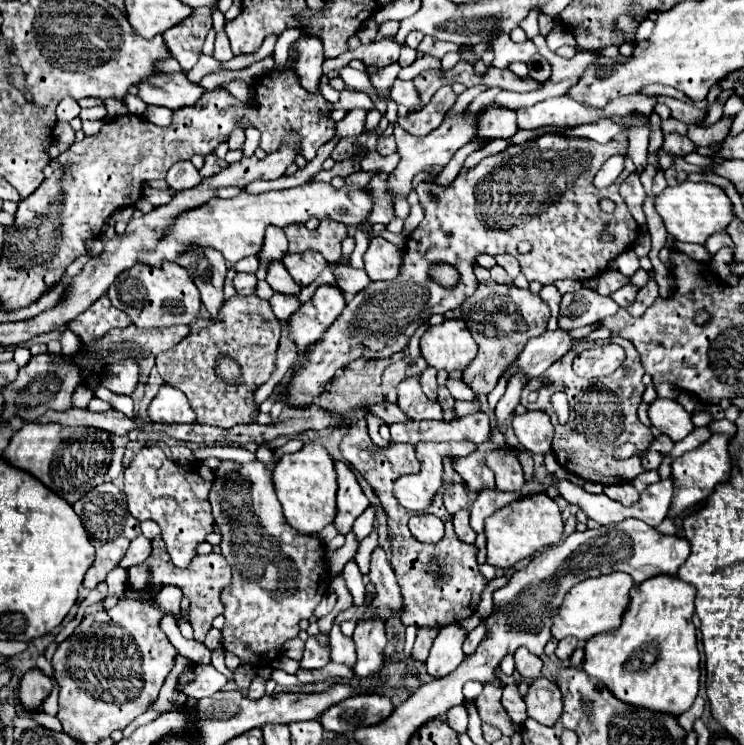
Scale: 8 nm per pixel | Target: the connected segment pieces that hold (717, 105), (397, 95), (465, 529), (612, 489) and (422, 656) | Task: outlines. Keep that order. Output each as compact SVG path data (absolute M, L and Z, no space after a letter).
M714 102L710 106L710 110L708 110L708 118L704 122L700 122L700 126L710 126L710 124L718 122L722 118L722 114L724 114L724 104L722 102Z
M396 80L392 90L390 90L390 96L396 104L402 104L406 108L414 108L420 104L418 100L418 94L416 94L416 88L412 82L404 82L404 80Z
M458 510L452 518L454 518L454 532L456 532L456 536L458 536L462 542L466 542L466 544L474 544L476 532L474 532L474 530L470 528L470 524L468 524L470 512L468 512L468 510Z
M624 482L624 484L612 484L612 486L604 486L604 494L610 498L610 500L616 500L624 506L630 506L632 502L636 502L640 498L640 492L630 484L630 482Z
M418 628L418 636L416 636L416 642L414 642L414 648L412 648L412 658L414 660L424 662L428 658L432 642L438 636L438 632L440 630L436 630L436 628Z

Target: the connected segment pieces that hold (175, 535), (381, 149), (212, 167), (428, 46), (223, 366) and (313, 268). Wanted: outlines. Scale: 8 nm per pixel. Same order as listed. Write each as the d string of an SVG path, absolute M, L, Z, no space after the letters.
M156 444L144 446L124 470L128 510L136 520L154 520L162 528L168 554L178 568L188 568L198 554L198 544L206 542L206 536L214 532L214 516L208 502L214 478L214 468L204 462L194 460L194 466L174 462Z
M380 136L376 150L378 150L380 156L390 156L390 154L394 154L394 152L396 152L396 142L394 142L394 138L392 138L392 136L390 136L390 138L382 138L382 136Z
M208 154L208 156L206 156L206 162L204 162L204 168L200 170L200 176L202 176L202 178L214 176L214 174L218 174L220 170L224 170L226 166L228 166L226 160L220 160L216 154Z
M426 36L426 38L418 44L418 50L424 52L424 54L432 54L432 56L436 56L436 58L442 58L446 52L456 50L456 44L452 44L452 42L442 42L442 40L438 40L438 38Z
M222 358L220 366L218 366L218 374L220 374L228 384L234 384L236 378L240 376L240 366L236 366L236 362L230 362L230 358Z
M318 252L286 254L282 258L282 264L300 286L312 284L320 276L320 272L326 268L326 260Z

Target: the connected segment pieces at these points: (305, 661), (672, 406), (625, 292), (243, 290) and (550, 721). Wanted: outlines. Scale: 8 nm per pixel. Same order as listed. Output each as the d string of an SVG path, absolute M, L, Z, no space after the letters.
M317 636L308 637L304 658L300 660L300 668L302 670L318 670L318 668L324 668L328 662L330 662L330 650L322 648L318 644Z
M656 398L650 404L650 420L652 424L666 436L670 436L674 442L686 438L692 430L692 416L684 410L684 406L676 400L668 398Z
M626 284L626 286L622 286L620 290L616 290L614 294L612 294L612 298L622 306L622 308L626 308L626 306L630 306L634 300L636 300L636 294L638 294L638 286L634 286L634 284Z
M238 272L234 278L234 288L240 296L252 296L256 292L256 282L258 282L258 278L254 274Z
M542 676L530 684L524 702L528 706L528 716L544 726L554 726L562 714L562 698L558 686Z

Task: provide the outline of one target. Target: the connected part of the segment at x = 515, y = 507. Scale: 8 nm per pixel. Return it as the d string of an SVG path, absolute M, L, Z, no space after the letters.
M546 494L528 496L520 502L512 502L512 506L504 506L504 510L496 510L496 514L486 518L484 534L486 534L486 548L488 548L488 564L494 568L508 570L518 560L532 556L534 552L556 544L562 538L562 516L558 504L548 498Z

